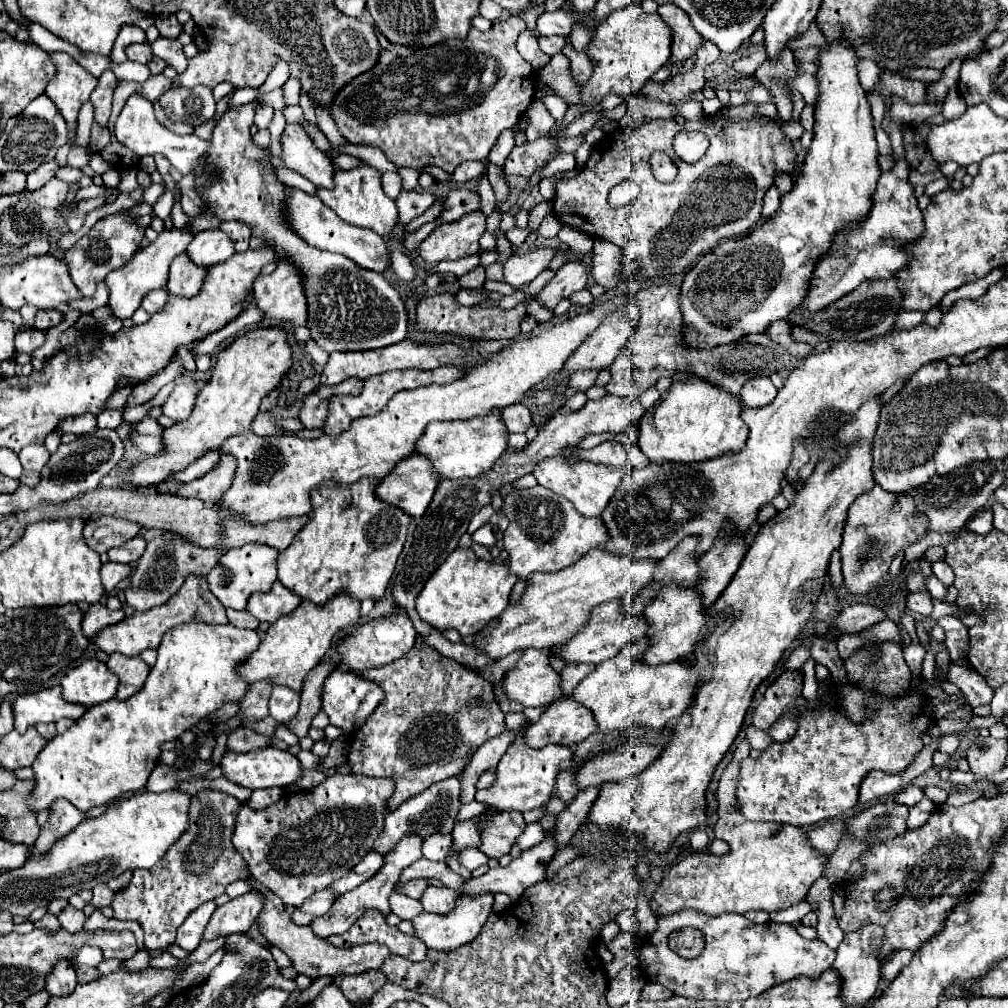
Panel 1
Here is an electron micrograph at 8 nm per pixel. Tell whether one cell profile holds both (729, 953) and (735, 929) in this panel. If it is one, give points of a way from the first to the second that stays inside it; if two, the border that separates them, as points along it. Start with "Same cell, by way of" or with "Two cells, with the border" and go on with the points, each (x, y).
Same cell, by way of (734, 941)

